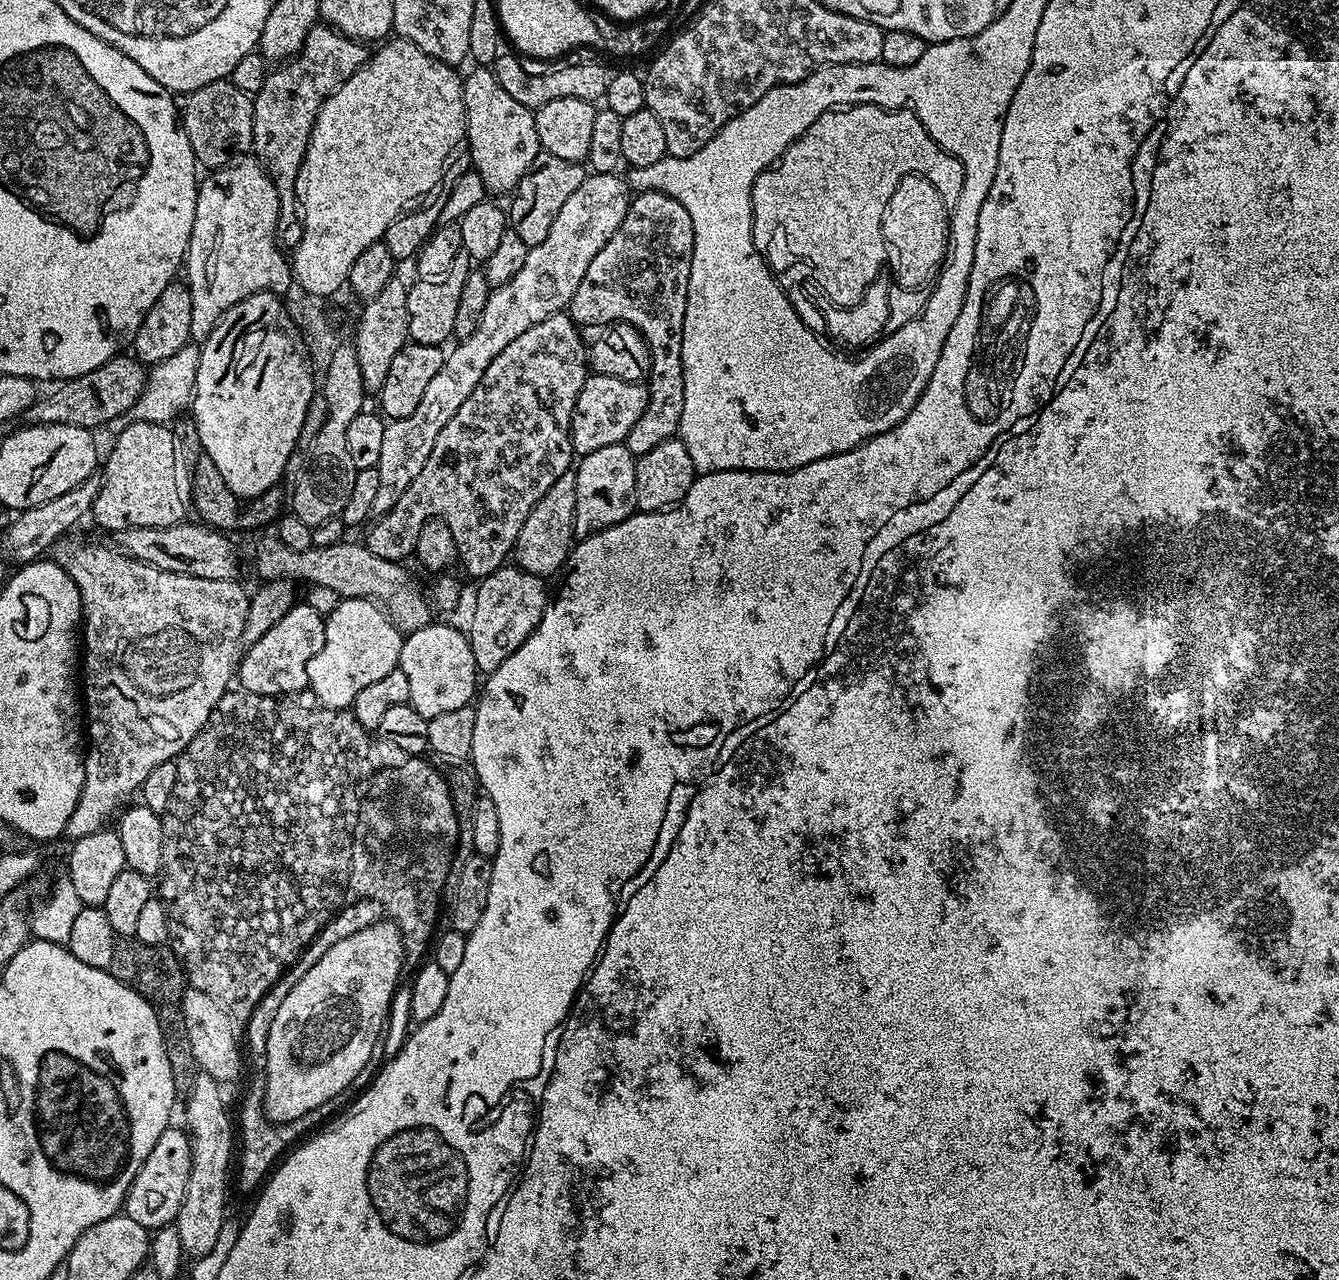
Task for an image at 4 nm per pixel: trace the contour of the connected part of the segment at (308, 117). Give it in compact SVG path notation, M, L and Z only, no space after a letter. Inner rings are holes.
M320 22L306 34L306 42L300 53L283 61L268 73L262 90L258 90L252 102L254 130L252 152L257 164L261 164L274 182L280 199L278 240L285 249L295 250L304 233L304 221L300 218L296 203L296 183L314 122L322 102L334 94L366 63L370 52L361 41L352 40L334 28Z

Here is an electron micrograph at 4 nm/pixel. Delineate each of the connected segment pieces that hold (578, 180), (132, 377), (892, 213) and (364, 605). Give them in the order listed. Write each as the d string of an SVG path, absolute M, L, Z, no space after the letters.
M540 151L530 170L526 170L522 182L518 182L516 191L511 193L512 208L507 209L510 231L518 234L518 238L526 242L528 249L538 246L538 242L542 242L546 234L550 234L550 226L554 226L554 218L558 218L566 198L570 198L570 194L574 194L574 190L582 186L585 175L586 168L583 163L566 162L566 158Z
M121 354L98 366L98 370L90 370L90 374L57 383L49 396L41 395L36 399L34 406L24 412L23 419L28 424L65 424L97 430L102 424L131 413L144 393L145 379L145 365L131 355Z
M909 169L902 172L899 179L884 210L882 232L892 253L895 285L915 290L929 285L944 261L948 251L950 210L944 204L939 186L936 186L924 172Z
M341 599L333 612L328 613L324 629L326 638L322 642L322 650L318 650L318 654L314 654L314 658L310 658L308 688L326 706L348 710L351 709L354 698L358 698L362 689L378 682L381 678L386 678L386 674L390 674L390 670L398 667L404 636L400 629L395 628L392 624L392 619L384 613L384 609L370 600Z

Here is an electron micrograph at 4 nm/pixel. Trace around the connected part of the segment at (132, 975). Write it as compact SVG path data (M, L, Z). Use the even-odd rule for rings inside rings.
M120 938L114 946L114 958L110 958L107 971L111 972L115 980L137 992L152 1007L158 1018L158 1030L162 1030L162 1047L166 1050L166 1062L170 1062L170 1074L174 1078L176 1091L180 1094L190 1093L198 1069L182 1010L186 987L183 964L172 953L171 947L163 944L146 946L146 942L135 938Z

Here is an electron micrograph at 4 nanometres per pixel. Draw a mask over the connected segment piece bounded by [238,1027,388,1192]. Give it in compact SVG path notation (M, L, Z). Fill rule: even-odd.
M387 1027L378 1032L377 1041L374 1042L373 1053L366 1066L363 1067L362 1073L354 1078L350 1088L347 1088L328 1102L324 1102L318 1110L311 1111L310 1114L302 1119L292 1120L290 1124L276 1125L270 1120L265 1122L264 1128L260 1128L260 1132L256 1132L256 1128L252 1128L252 1124L238 1124L238 1128L248 1128L248 1156L238 1156L238 1184L246 1192L253 1192L265 1181L269 1172L276 1166L277 1162L285 1155L290 1145L293 1145L296 1138L301 1139L306 1130L313 1131L317 1129L322 1120L328 1119L330 1116L335 1117L338 1110L344 1105L348 1105L355 1099L356 1092L363 1091L364 1088L371 1083L373 1077L380 1070L385 1059L386 1038L388 1037Z

